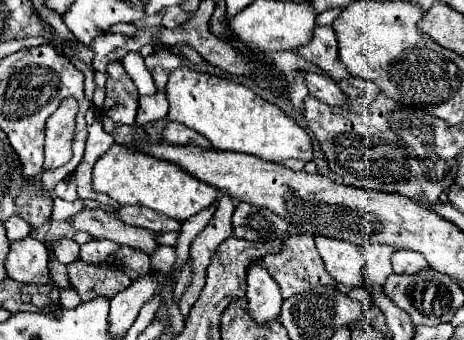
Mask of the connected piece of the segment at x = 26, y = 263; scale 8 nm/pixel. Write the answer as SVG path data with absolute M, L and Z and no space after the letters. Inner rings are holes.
M25 237L11 243L11 251L5 261L7 275L21 283L47 283L49 281L49 253L47 247L33 239Z

